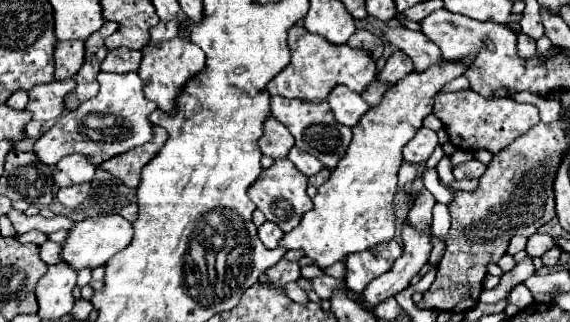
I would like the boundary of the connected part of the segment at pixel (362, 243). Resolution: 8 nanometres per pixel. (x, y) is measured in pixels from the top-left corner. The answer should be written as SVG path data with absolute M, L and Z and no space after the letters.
M471 58L459 62L443 60L443 68L431 68L421 74L411 72L407 78L387 88L381 102L369 108L351 128L353 140L329 180L317 188L313 210L303 214L299 226L287 232L279 240L279 246L301 250L313 264L327 268L351 252L363 252L391 240L395 234L393 196L397 192L397 170L403 162L401 148L421 128L423 118L431 114L433 96L443 84L461 76L469 62Z

